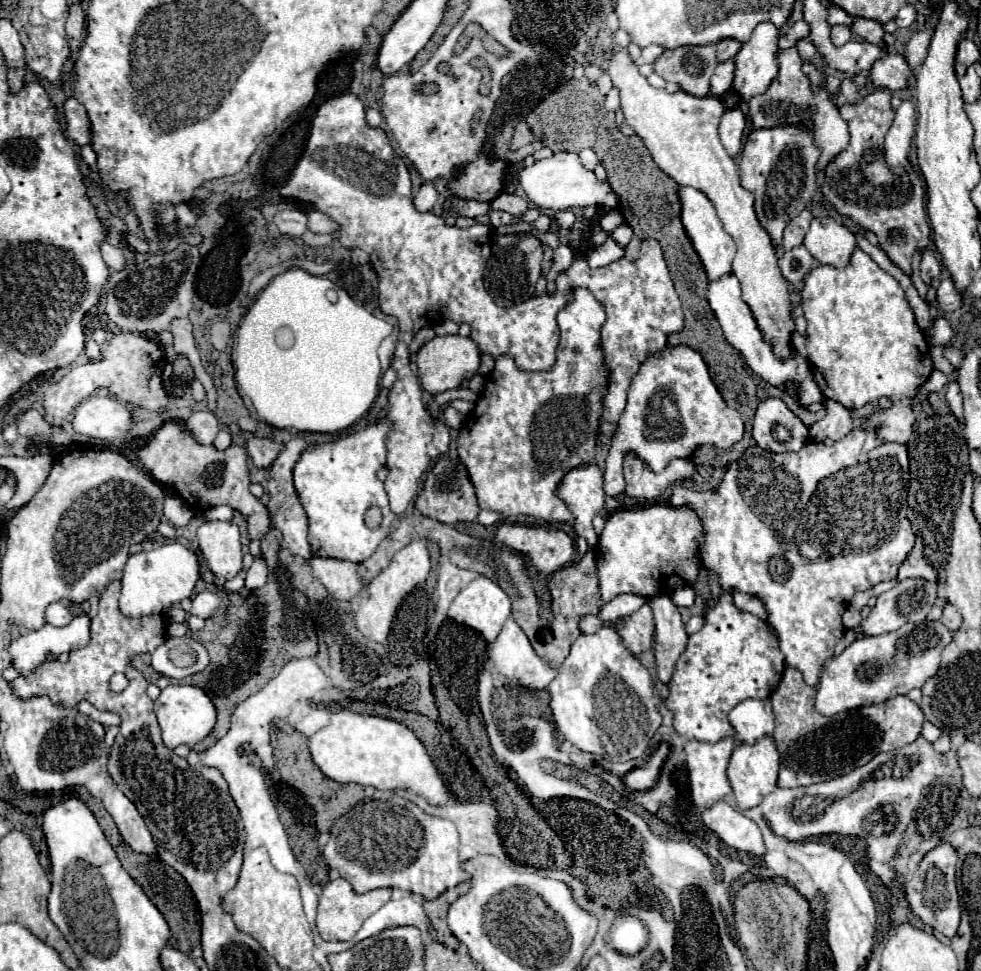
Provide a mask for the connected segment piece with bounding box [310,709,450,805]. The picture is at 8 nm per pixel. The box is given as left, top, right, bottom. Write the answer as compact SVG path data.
M348 709L336 711L330 723L310 737L310 753L320 771L338 783L372 785L376 789L410 789L418 795L424 793L424 799L430 801L430 805L444 805L450 799L450 791L446 789L420 739L406 725L392 719L384 719L378 715L360 715Z

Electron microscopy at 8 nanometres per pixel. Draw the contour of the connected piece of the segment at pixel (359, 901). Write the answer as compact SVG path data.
M338 877L334 881L328 881L322 889L320 901L318 901L318 917L316 917L316 927L318 933L324 941L348 941L356 935L360 925L374 913L378 911L392 895L392 889L372 889L366 893L356 893L352 885Z

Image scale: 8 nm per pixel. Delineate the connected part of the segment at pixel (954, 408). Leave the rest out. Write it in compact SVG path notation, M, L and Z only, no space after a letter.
M950 381L946 385L946 403L950 407L950 413L960 421L964 423L964 409L962 409L962 397L960 397L960 389L956 385L956 381Z

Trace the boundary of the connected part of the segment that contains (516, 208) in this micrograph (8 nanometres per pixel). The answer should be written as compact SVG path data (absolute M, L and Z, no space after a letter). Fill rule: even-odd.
M502 193L496 201L490 203L490 207L502 209L502 211L508 211L508 213L514 213L514 215L522 215L528 209L528 203L514 193Z

